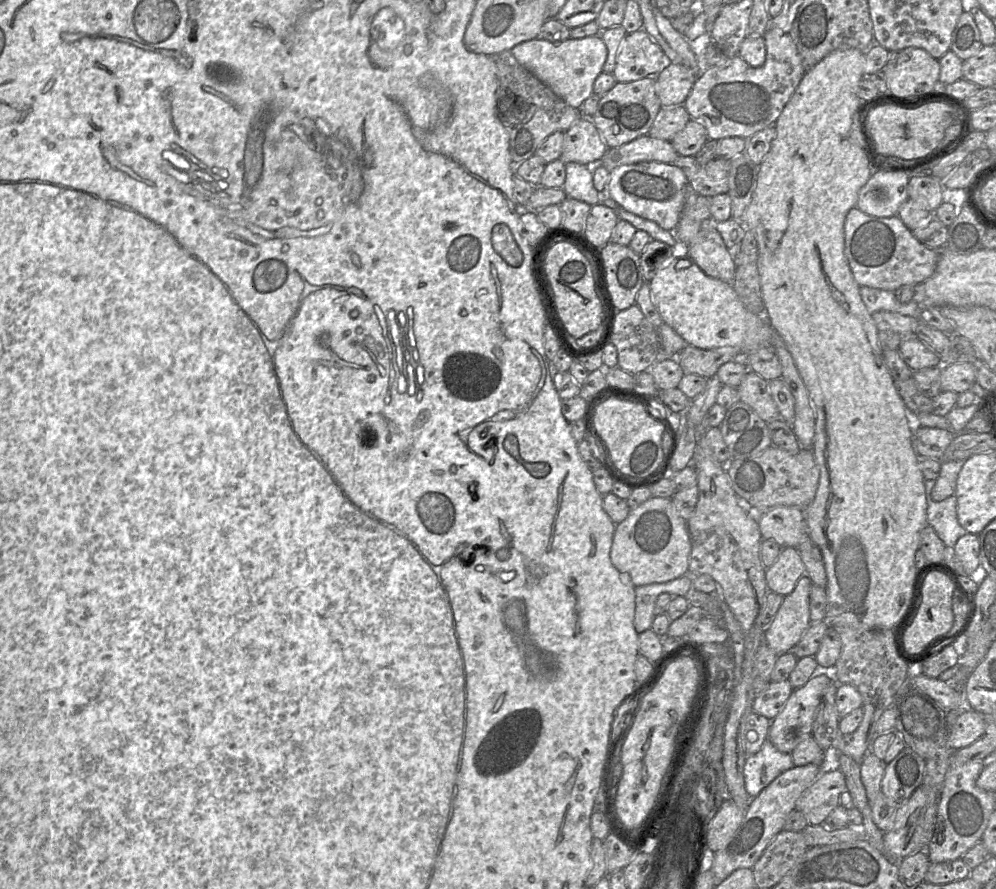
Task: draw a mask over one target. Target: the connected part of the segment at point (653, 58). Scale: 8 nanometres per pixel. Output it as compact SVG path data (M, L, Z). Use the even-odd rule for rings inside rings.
M642 28L626 34L617 52L613 76L617 82L632 82L655 77L667 58L660 46Z

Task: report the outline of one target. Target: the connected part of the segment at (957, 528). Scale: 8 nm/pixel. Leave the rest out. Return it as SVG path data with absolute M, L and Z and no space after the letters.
M924 479L925 496L927 502L927 523L945 546L954 547L959 538L967 531L959 524L957 517L957 499L955 495L941 502L932 499L935 481Z

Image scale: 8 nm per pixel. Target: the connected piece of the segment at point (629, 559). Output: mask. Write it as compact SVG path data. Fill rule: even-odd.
M651 497L630 510L627 518L615 525L610 558L614 567L638 587L666 583L685 575L690 552L687 521L676 512L670 498Z

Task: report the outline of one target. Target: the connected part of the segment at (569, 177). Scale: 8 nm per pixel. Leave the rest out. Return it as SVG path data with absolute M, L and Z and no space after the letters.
M568 162L565 163L565 169L566 178L562 188L567 197L590 206L601 203L601 193L593 184L593 166Z

